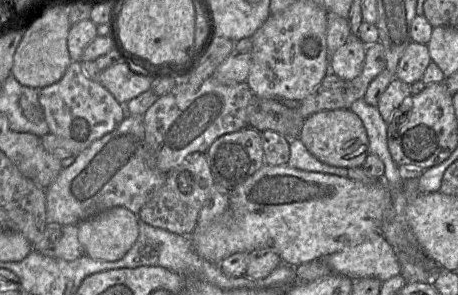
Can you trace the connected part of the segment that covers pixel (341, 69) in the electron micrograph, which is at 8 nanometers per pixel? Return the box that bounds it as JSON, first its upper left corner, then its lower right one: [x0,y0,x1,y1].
[330,34,366,80]

